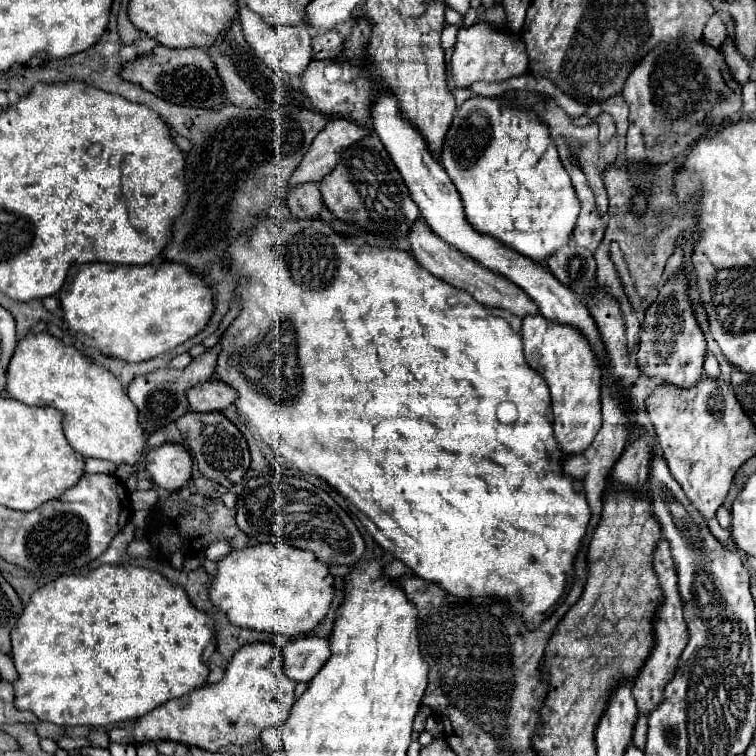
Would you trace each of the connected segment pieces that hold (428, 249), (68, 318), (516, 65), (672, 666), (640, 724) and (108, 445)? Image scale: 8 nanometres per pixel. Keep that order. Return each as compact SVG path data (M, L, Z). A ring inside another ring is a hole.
M417 220L413 224L413 230L409 234L409 240L411 240L411 248L413 248L413 256L415 260L425 268L429 270L431 274L437 274L439 278L443 278L445 282L453 284L455 288L461 288L461 290L467 290L479 304L483 306L491 306L491 308L503 308L503 310L509 310L513 312L515 316L519 318L525 318L527 314L537 314L539 308L537 304L519 288L515 286L513 282L505 280L503 276L483 268L481 264L477 264L475 260L459 254L453 246L449 246L445 240L441 240L437 234L433 234L427 224L423 220Z
M101 262L77 264L69 270L59 298L65 312L65 322L69 324L69 332L79 342L125 362L151 360L187 342L207 326L215 308L211 288L183 262L155 262L155 266L125 266Z
M477 22L469 28L461 28L457 34L451 70L455 76L457 88L465 88L477 80L485 82L501 82L509 80L513 76L521 76L527 72L527 56L525 56L525 44L517 34L507 34L505 30L497 30L489 24Z
M661 540L661 544L655 550L655 570L663 588L665 602L657 614L655 622L655 646L651 650L651 656L647 658L643 670L639 676L633 680L633 698L639 706L641 714L651 714L659 704L661 704L661 690L665 690L665 682L673 676L673 670L677 670L677 662L681 658L681 652L687 646L687 626L683 618L683 606L681 606L681 596L677 590L677 568L673 568L673 556L669 552L669 542Z
M638 716L637 726L635 726L635 734L633 734L633 744L641 750L644 750L647 738L647 718Z
M27 334L17 342L7 370L11 398L35 406L53 406L65 414L65 436L85 458L101 458L113 464L143 466L147 434L141 430L137 406L129 400L121 382L73 346L65 346L51 334Z

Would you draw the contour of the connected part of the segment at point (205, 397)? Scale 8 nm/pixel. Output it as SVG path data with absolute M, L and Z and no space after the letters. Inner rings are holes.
M209 380L191 388L187 392L187 398L193 412L221 412L237 400L237 392L221 380Z

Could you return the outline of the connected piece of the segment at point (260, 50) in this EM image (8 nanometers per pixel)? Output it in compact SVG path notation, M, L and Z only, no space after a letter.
M239 4L239 20L243 26L243 36L249 42L249 46L255 50L255 54L261 58L261 64L265 64L273 72L285 74L289 80L300 78L313 60L313 48L311 48L311 32L309 26L289 26L289 28L273 28L267 22L263 22L255 12L245 8L245 4Z

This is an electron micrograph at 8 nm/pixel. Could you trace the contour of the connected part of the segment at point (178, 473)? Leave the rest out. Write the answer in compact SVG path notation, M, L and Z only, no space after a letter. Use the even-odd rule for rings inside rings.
M165 442L157 448L151 448L145 456L145 470L151 474L151 480L157 488L179 490L191 478L193 460L183 446Z

